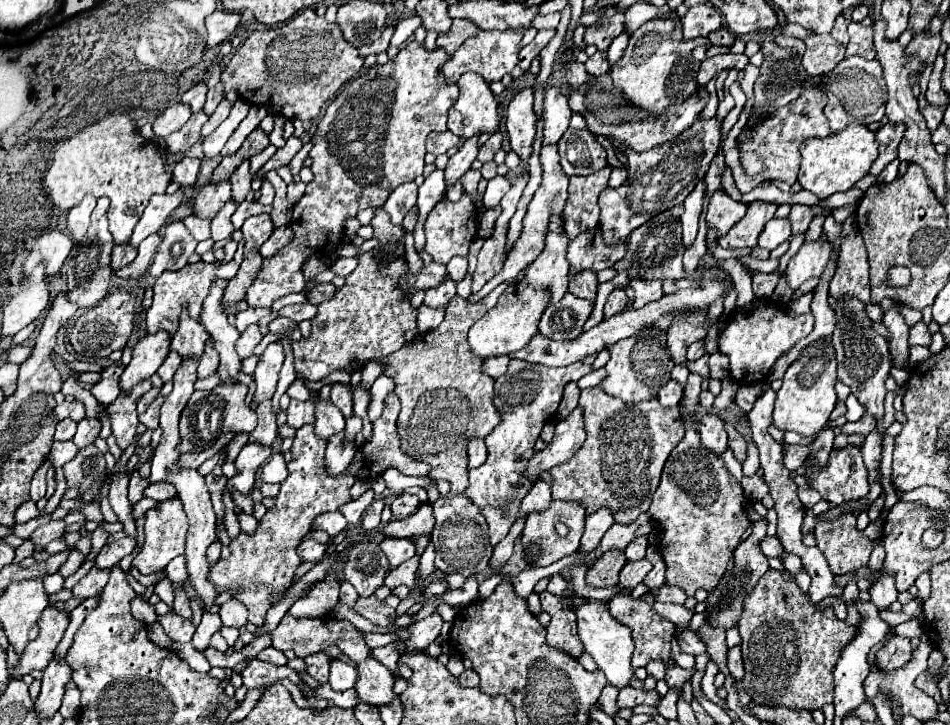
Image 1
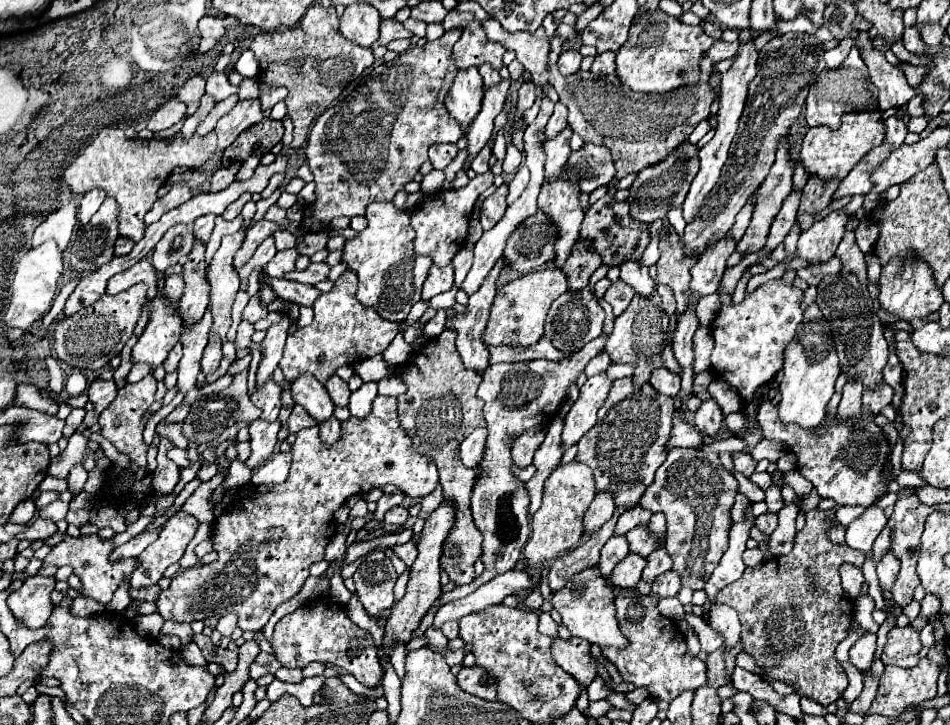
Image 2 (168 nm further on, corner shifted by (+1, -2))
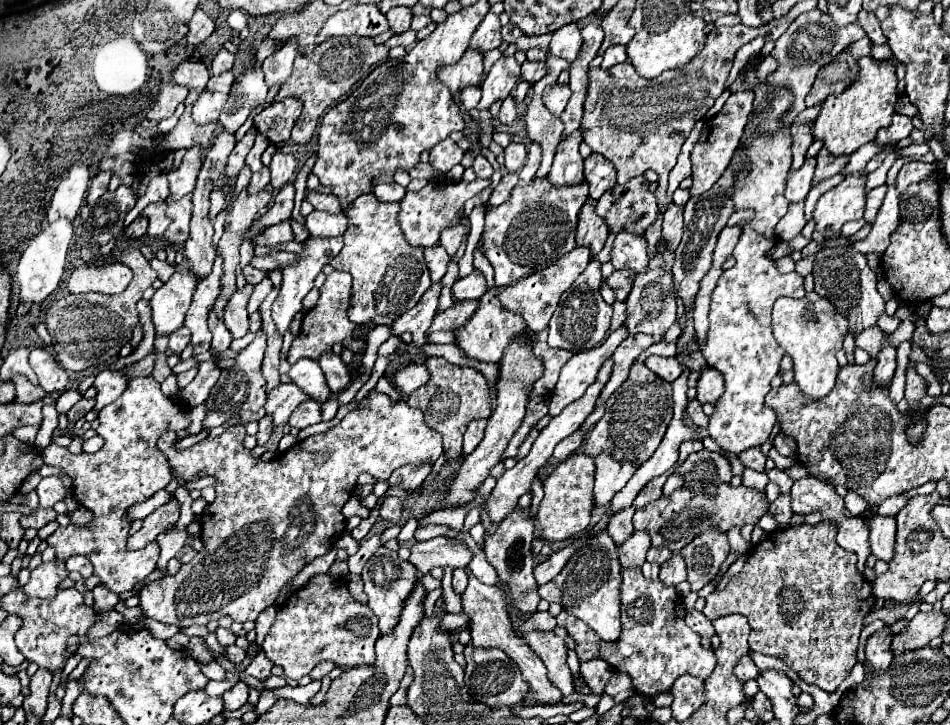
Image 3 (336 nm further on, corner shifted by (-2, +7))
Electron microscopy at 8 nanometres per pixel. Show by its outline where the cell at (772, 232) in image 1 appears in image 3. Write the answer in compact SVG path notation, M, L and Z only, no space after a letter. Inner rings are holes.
M807 158L805 164L787 176L787 190L785 190L785 198L789 202L801 202L805 200L807 192L811 190L811 182L813 182L813 170L815 170L815 158Z

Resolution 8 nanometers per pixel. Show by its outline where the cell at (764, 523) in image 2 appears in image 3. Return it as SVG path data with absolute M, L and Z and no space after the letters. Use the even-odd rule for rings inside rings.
M781 494L775 502L771 502L771 512L769 512L777 522L787 522L791 520L793 516L793 510L791 510L791 496L789 494Z

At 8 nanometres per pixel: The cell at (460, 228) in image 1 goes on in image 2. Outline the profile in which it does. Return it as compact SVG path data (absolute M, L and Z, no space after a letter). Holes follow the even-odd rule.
M482 173L476 175L466 187L462 189L452 189L452 191L438 191L436 195L426 197L418 209L412 215L412 227L416 231L414 237L414 251L418 255L426 255L430 259L434 259L434 263L438 267L444 267L448 263L452 263L452 257L460 251L460 245L464 243L464 239L468 237L468 221L474 209L474 203L478 199L480 193L484 193L490 185L494 183L494 173Z

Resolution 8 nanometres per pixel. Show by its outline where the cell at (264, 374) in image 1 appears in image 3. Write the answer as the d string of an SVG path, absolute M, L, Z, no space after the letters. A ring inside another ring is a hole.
M309 236L303 242L303 252L297 254L297 260L283 268L283 284L281 284L277 300L273 302L273 320L275 320L275 324L277 324L281 334L289 328L293 316L301 310L301 300L313 288L315 276L321 272L321 268L325 264L329 264L341 252L341 248L343 248L343 240L341 238L315 238L315 236Z

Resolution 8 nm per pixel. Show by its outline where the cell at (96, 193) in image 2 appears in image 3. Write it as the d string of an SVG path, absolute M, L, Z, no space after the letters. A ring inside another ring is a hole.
M99 172L99 174L91 180L89 194L87 194L87 202L89 202L89 204L95 204L97 198L107 192L107 186L109 186L111 176L113 176L113 172Z

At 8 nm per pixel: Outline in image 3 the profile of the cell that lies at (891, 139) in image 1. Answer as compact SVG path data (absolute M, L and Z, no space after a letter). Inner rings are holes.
M895 114L893 116L893 122L891 126L887 128L881 128L879 134L877 134L875 141L879 144L889 144L889 142L899 142L903 138L907 138L913 130L913 124L911 124L911 118L907 116L901 116L901 114Z

